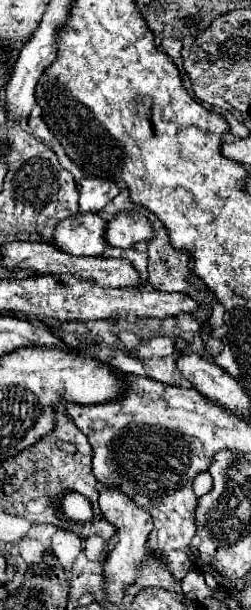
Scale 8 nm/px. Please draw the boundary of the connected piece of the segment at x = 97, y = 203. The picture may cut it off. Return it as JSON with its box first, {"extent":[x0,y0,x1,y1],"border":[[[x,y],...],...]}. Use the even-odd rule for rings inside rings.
{"extent":[80,177,120,213],"border":[[[86,177],[80,181],[80,213],[102,211],[120,193],[116,183]]]}

